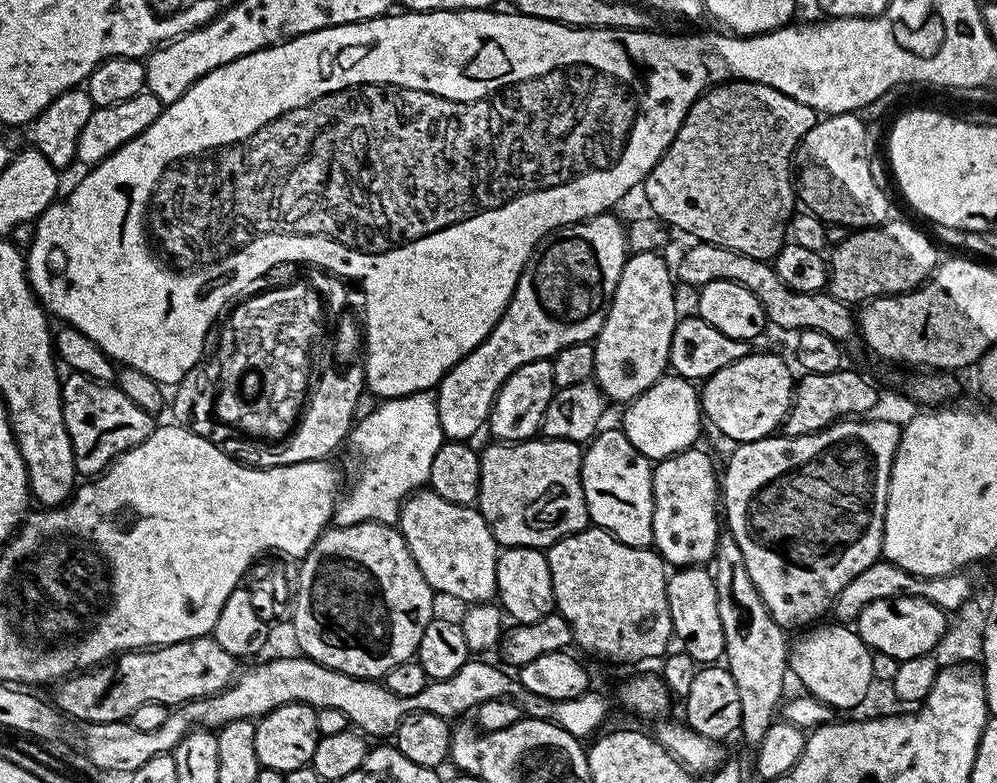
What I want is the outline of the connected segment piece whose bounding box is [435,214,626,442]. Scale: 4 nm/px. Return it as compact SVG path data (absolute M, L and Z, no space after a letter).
M612 214L592 216L580 224L557 228L537 247L528 259L528 265L522 270L514 294L492 333L440 379L440 396L435 397L436 420L441 423L441 430L448 440L471 441L471 436L487 425L498 390L506 382L506 378L514 374L514 370L535 360L549 359L566 346L595 341L604 325L608 307L612 304L612 295L618 286L625 259L626 228Z

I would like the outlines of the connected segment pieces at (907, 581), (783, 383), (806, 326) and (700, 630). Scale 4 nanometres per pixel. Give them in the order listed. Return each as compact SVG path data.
M879 559L875 564L866 566L862 574L854 574L850 582L836 596L834 605L835 619L842 625L851 625L870 602L879 600L889 600L890 598L902 598L903 596L913 596L922 598L926 602L934 602L946 614L955 613L957 610L967 605L973 599L972 580L963 571L951 572L948 576L915 576L898 566L894 566L889 560Z
M756 352L718 370L703 381L700 407L703 415L731 442L748 444L773 435L783 425L794 399L794 375L780 356L772 352Z
M703 242L693 243L693 248L688 248L684 252L684 257L680 260L680 265L675 265L674 272L684 284L689 284L693 290L699 290L705 284L709 284L711 280L729 280L735 284L746 286L746 290L750 290L750 294L754 294L758 298L761 308L769 325L777 324L780 328L785 328L791 334L799 334L806 330L822 330L822 334L830 334L830 338L841 342L847 342L851 336L857 331L858 324L854 319L854 312L849 305L843 300L834 298L827 291L819 292L799 292L790 286L786 286L786 282L782 282L782 278L778 278L775 267L769 261L759 260L758 258L750 258L746 254L738 254L729 248L723 248L717 244L705 244Z
M684 566L673 571L668 577L668 605L672 631L678 644L680 640L682 652L697 665L715 665L725 653L723 624L718 616L718 594L715 592L713 573L704 566Z

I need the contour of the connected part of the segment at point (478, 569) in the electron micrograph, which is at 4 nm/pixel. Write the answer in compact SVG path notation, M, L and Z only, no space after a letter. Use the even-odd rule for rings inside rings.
M419 490L402 504L398 527L433 593L453 596L464 606L483 604L497 595L498 545L479 507L446 502L434 491Z

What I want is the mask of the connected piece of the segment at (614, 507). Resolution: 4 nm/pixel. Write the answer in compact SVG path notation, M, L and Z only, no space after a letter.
M619 427L607 428L597 432L583 449L580 477L588 519L595 527L617 536L626 546L652 548L653 461L643 456Z

